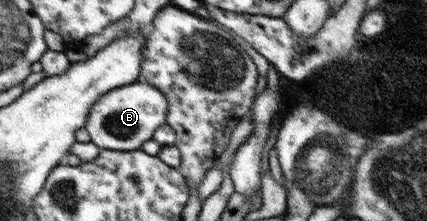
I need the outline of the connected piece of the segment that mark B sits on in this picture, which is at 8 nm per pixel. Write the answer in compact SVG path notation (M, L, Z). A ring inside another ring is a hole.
M134 81L103 94L87 114L85 128L90 140L106 150L138 150L153 138L154 131L166 124L168 101L164 94L147 82Z

